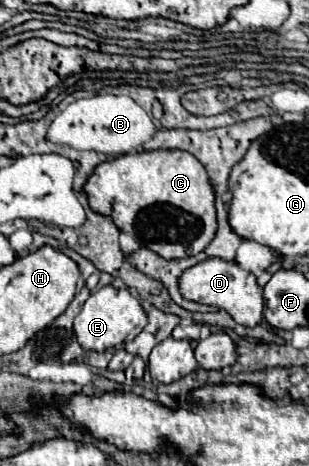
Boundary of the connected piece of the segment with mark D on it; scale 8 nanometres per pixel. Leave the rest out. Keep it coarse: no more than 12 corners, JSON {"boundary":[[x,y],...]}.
{"boundary":[[219,257],[179,277],[189,301],[239,325],[263,319],[255,275]]}

